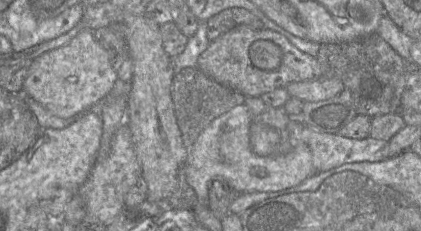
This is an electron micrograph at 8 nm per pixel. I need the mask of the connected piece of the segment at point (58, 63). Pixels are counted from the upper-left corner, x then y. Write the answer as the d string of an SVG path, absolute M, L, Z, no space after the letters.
M85 29L62 47L35 58L23 83L23 94L60 118L72 118L90 110L114 87L119 77L108 52L96 41L93 31Z

